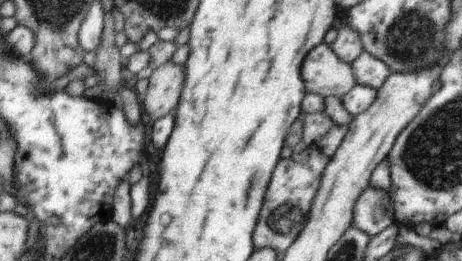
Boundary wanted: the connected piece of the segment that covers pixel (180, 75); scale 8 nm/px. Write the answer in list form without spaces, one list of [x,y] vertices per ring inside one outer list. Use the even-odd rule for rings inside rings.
[[[173,59],[153,72],[144,104],[154,121],[180,107],[186,77],[188,77],[187,64],[175,62]]]

